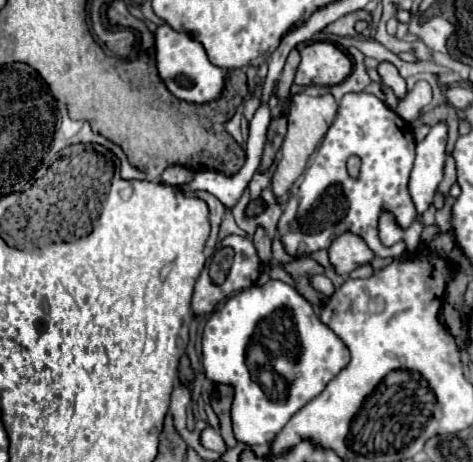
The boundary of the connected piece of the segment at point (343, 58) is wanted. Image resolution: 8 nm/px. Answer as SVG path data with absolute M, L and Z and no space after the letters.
M315 41L303 47L297 85L337 85L353 69L349 55L329 41Z

